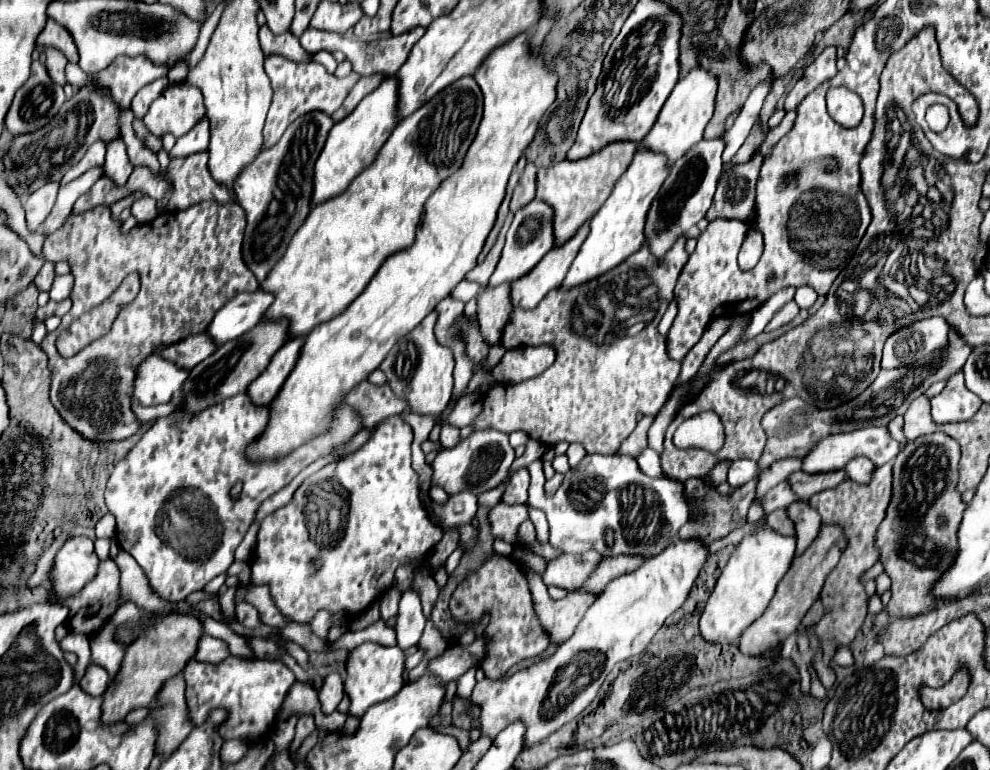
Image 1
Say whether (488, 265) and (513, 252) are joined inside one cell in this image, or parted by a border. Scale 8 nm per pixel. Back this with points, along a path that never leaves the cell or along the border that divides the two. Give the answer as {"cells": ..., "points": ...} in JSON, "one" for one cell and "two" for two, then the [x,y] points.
{"cells":"two","points":[[487,285],[499,263],[501,252],[506,242],[506,233],[510,228],[511,222]]}

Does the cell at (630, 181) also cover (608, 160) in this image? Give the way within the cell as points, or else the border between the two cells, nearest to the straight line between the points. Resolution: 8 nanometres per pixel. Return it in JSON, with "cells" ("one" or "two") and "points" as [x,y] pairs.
{"cells":"two","points":[[590,221],[603,207],[607,198],[611,195],[617,180],[627,171],[639,150]]}

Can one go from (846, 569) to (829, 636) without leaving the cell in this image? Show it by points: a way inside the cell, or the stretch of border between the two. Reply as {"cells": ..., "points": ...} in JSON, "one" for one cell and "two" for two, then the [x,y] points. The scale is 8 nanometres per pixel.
{"cells":"one","points":[[837,610]]}

